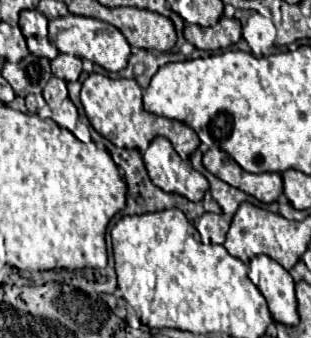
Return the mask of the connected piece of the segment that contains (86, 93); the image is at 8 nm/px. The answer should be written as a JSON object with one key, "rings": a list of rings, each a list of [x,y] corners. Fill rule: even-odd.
{"rings":[[[91,74],[85,82],[83,82],[83,88],[81,88],[81,102],[83,102],[83,108],[85,108],[85,114],[91,122],[91,126],[101,134],[105,136],[107,140],[111,140],[115,146],[119,148],[137,148],[139,152],[145,152],[149,142],[157,136],[165,136],[175,152],[187,162],[189,156],[197,150],[197,146],[201,144],[197,134],[183,122],[179,120],[169,120],[169,118],[161,118],[161,116],[155,116],[151,112],[147,112],[143,108],[143,102],[141,102],[141,88],[135,80],[127,80],[127,78],[119,78],[119,80],[113,80],[109,76],[103,76],[103,74]]]}

